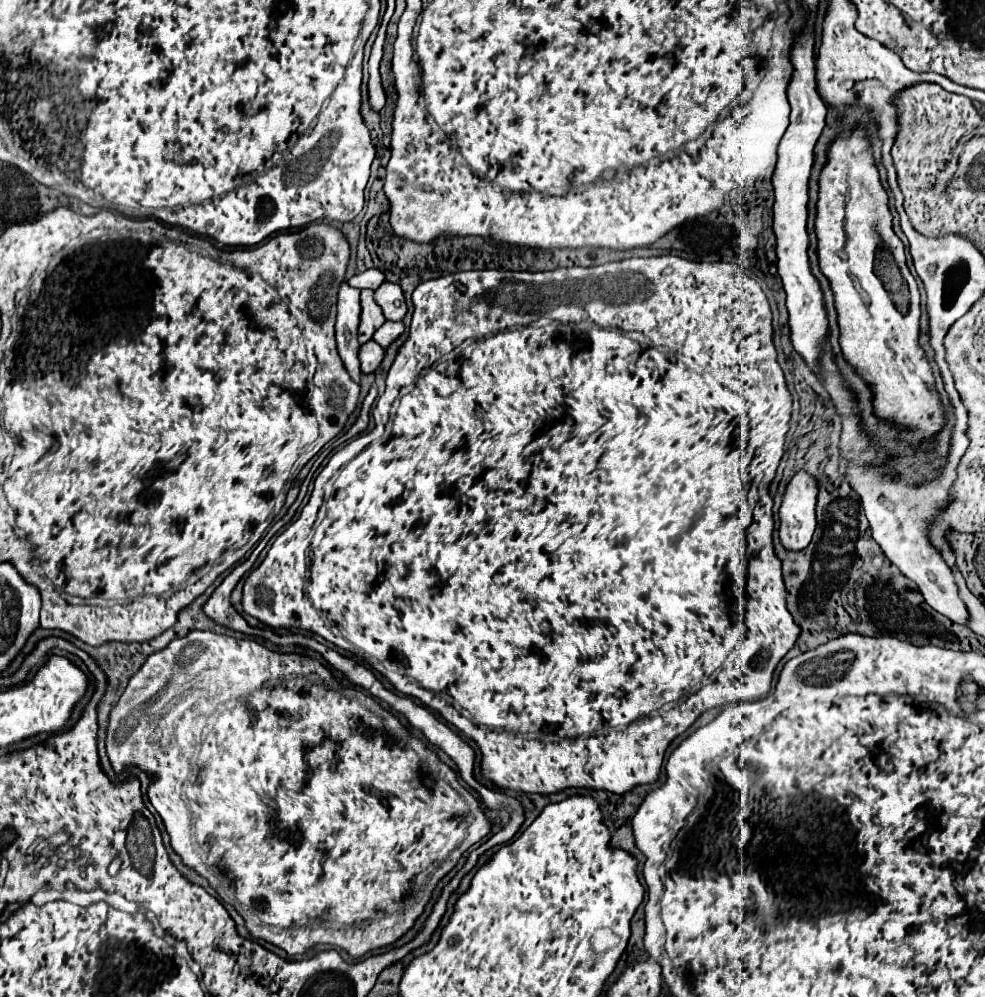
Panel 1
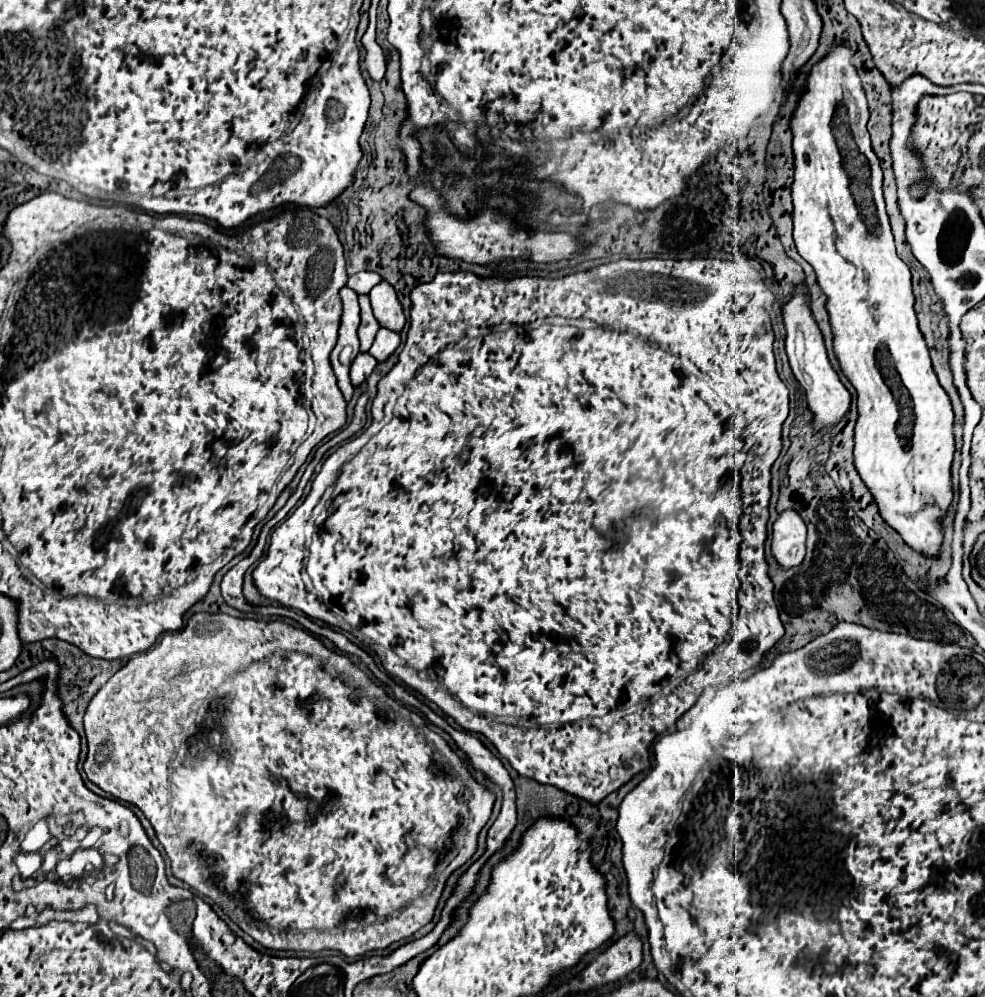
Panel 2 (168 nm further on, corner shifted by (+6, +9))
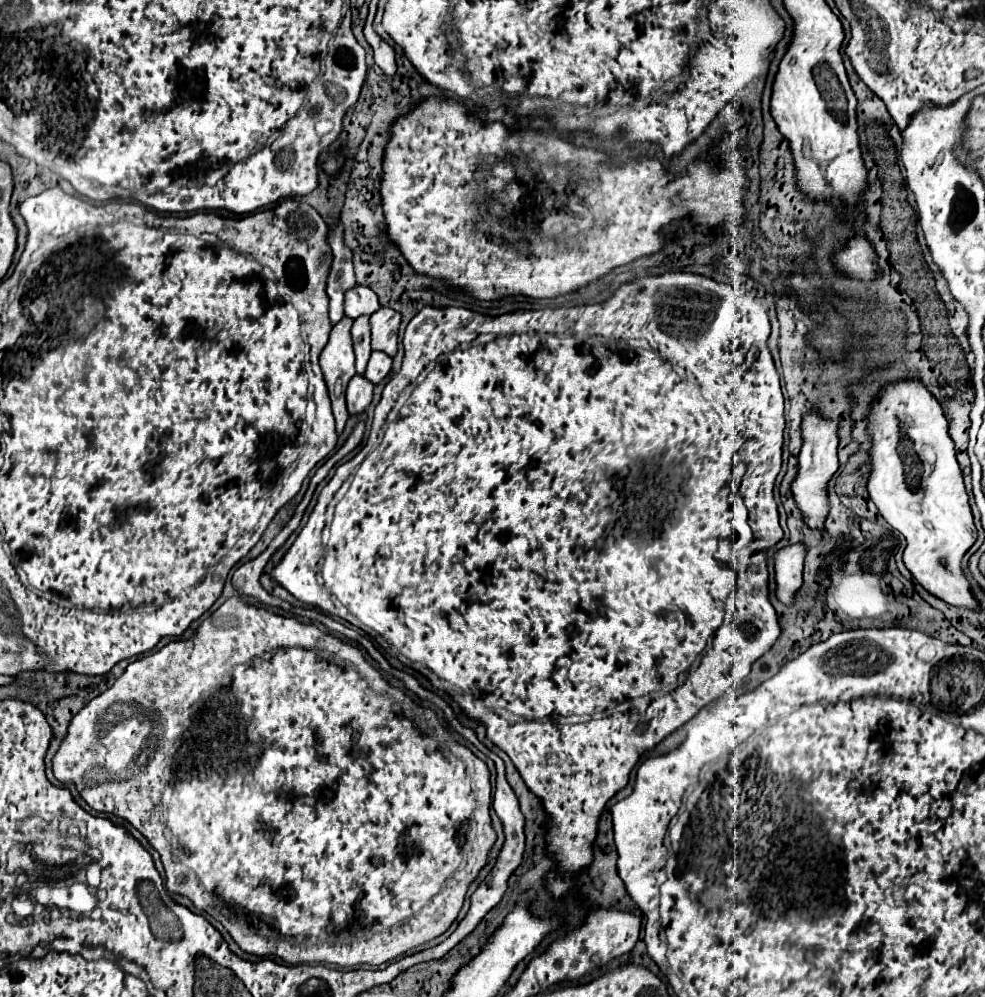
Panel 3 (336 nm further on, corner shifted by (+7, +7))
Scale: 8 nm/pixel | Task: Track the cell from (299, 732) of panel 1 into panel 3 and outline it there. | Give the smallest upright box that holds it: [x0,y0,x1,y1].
[52,597,496,965]

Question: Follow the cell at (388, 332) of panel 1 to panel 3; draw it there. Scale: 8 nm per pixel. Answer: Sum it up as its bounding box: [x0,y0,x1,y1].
[364,351,392,385]

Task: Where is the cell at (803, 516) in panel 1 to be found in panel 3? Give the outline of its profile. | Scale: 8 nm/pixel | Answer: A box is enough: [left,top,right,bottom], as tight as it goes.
[774,541,806,603]

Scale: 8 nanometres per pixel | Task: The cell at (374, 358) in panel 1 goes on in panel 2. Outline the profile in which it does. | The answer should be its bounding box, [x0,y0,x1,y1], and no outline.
[351,353,377,387]

